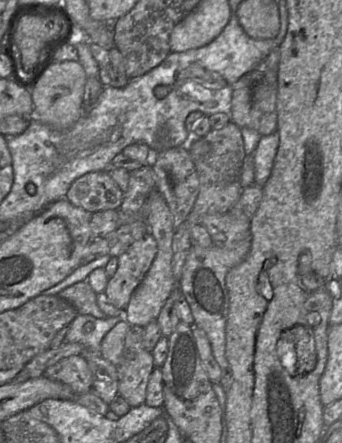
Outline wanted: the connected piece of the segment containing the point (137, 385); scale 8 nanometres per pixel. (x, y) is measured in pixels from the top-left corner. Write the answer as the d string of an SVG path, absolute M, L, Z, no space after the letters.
M130 325L121 356L115 365L118 376L118 394L136 407L145 402L150 374L155 368L153 355L142 345L143 327Z

